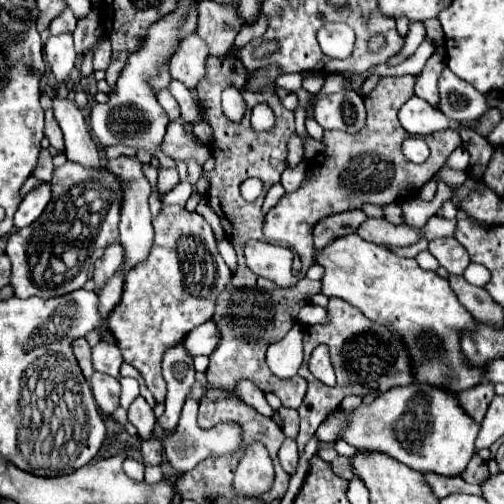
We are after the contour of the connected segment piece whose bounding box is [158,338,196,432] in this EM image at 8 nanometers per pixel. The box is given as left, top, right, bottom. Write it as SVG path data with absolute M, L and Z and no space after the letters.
M184 338L170 346L162 356L162 374L168 384L168 396L166 396L166 412L158 418L158 426L164 432L172 432L178 426L180 412L184 406L184 400L194 384L194 358L188 354L184 346Z

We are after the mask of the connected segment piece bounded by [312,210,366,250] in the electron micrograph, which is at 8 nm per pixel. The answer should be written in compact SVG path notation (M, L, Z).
M346 210L346 212L330 214L314 224L312 242L320 250L330 238L338 238L342 234L352 234L364 220L366 220L366 214L362 210Z

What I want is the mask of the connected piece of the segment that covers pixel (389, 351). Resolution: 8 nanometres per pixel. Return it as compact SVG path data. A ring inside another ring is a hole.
M336 296L330 298L328 312L330 312L332 320L326 328L308 326L304 330L304 362L298 370L298 376L308 380L308 392L306 392L302 406L298 408L298 412L300 412L300 432L296 436L298 454L304 452L308 440L314 436L316 428L326 418L326 414L330 410L334 410L346 396L352 396L352 394L354 396L366 396L366 394L380 396L386 390L390 390L392 386L402 386L402 384L414 382L414 366L412 366L410 352L408 352L406 344L402 342L402 338L390 326L378 324L378 322L366 318L358 308L350 306L346 300L336 298ZM322 342L328 344L332 366L336 370L334 388L316 382L316 378L308 370L310 352Z

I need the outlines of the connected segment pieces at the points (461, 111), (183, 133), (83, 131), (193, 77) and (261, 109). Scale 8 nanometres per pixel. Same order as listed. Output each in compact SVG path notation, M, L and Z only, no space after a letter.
M444 70L442 78L438 80L438 90L440 90L438 106L452 120L458 120L458 122L464 122L470 118L476 120L488 108L484 96L478 90L474 90L466 80L458 78L448 70Z
M182 116L168 124L162 142L162 152L172 160L182 160L182 162L196 160L200 166L204 166L204 162L212 158L210 146L198 142L198 136L192 132L192 124L184 122Z
M54 98L54 116L64 132L65 155L67 159L80 162L88 168L100 168L98 146L92 140L86 120L72 100Z
M196 34L186 36L170 60L172 78L184 82L188 88L196 86L198 80L204 76L206 58L208 54L204 42Z
M256 104L252 110L252 128L256 132L270 132L274 128L274 112L268 104Z

